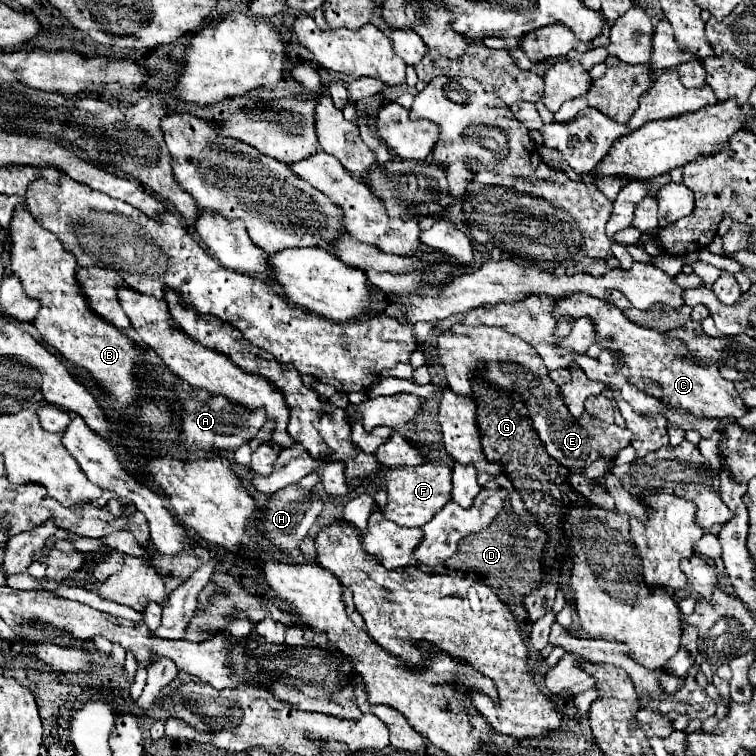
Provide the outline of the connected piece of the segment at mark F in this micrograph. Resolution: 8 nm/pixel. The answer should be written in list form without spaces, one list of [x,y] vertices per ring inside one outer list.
[[[431,460],[423,466],[395,466],[385,474],[387,504],[381,508],[383,518],[397,526],[423,526],[451,500],[451,466],[441,460]]]

